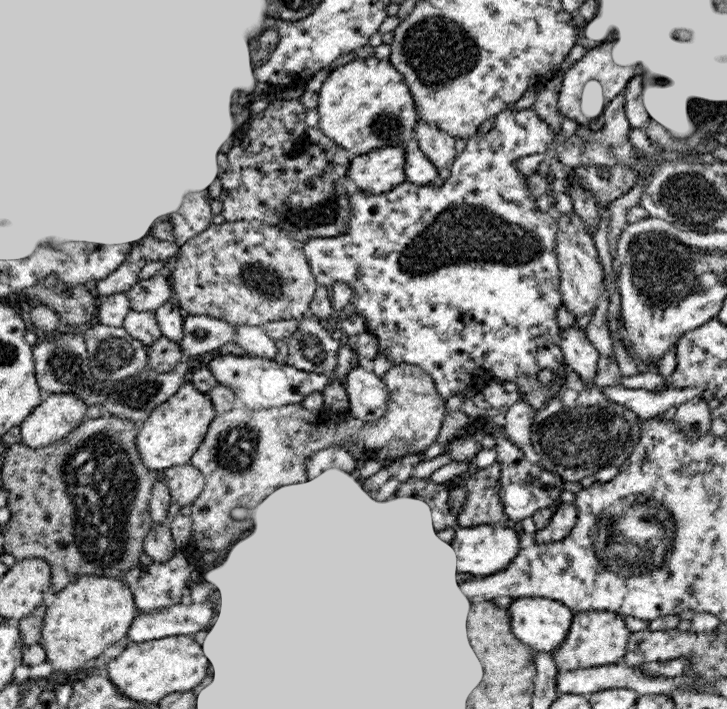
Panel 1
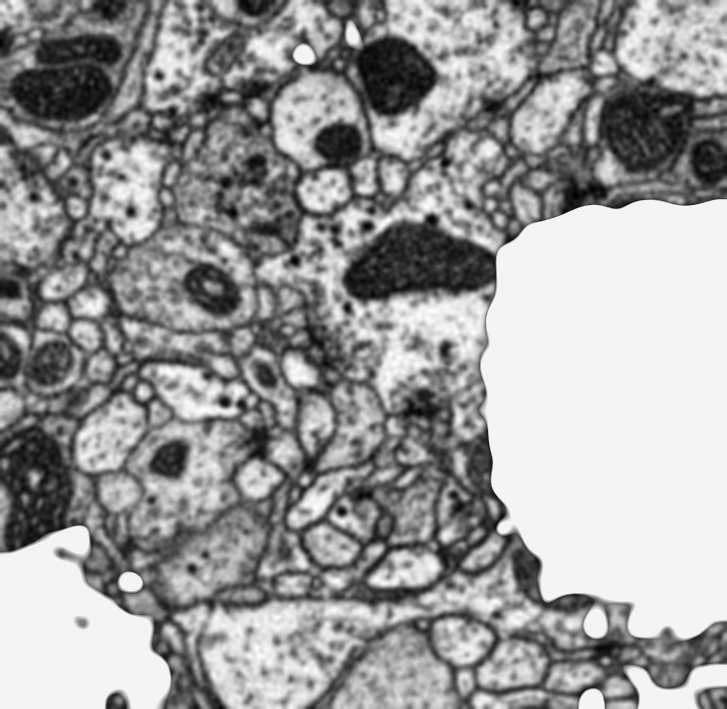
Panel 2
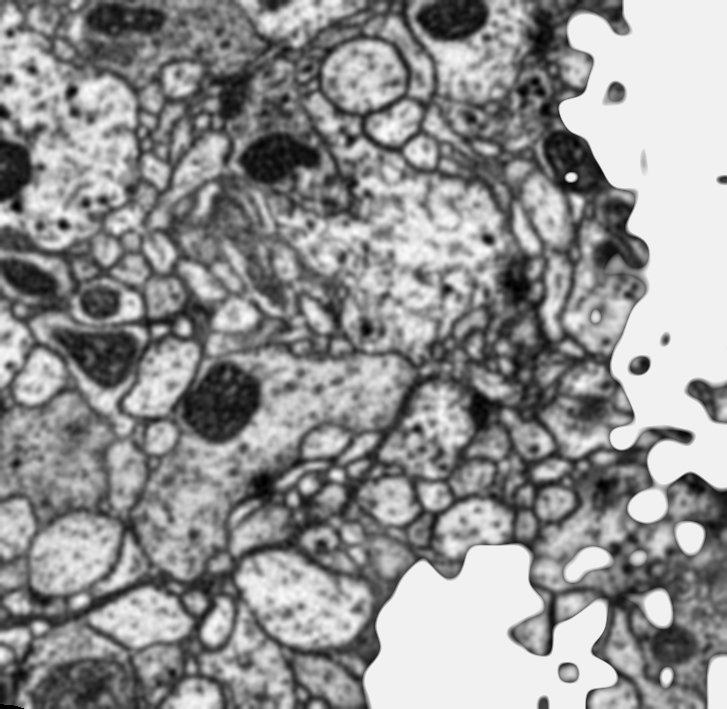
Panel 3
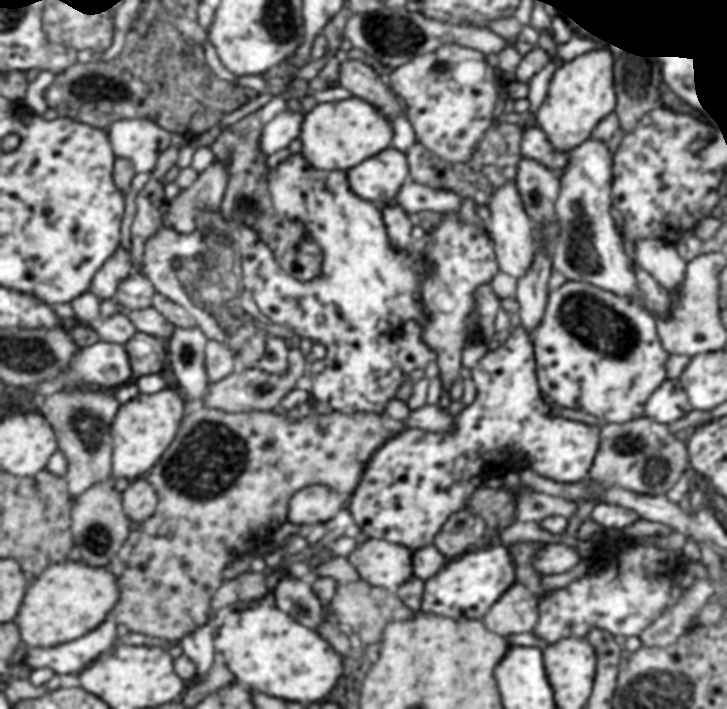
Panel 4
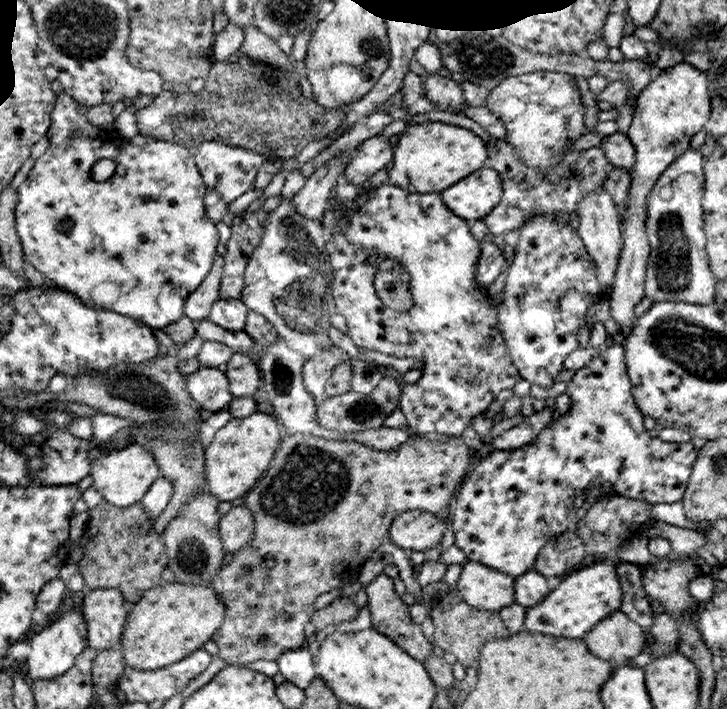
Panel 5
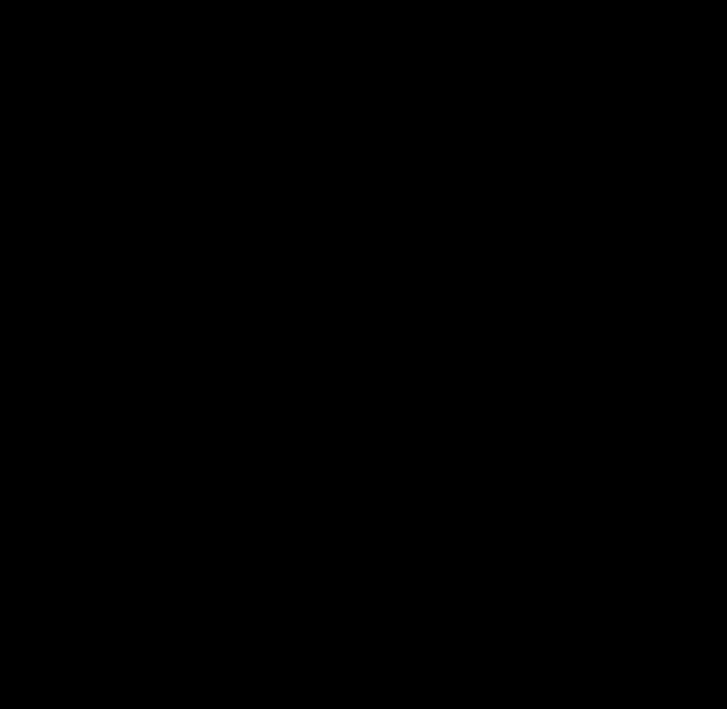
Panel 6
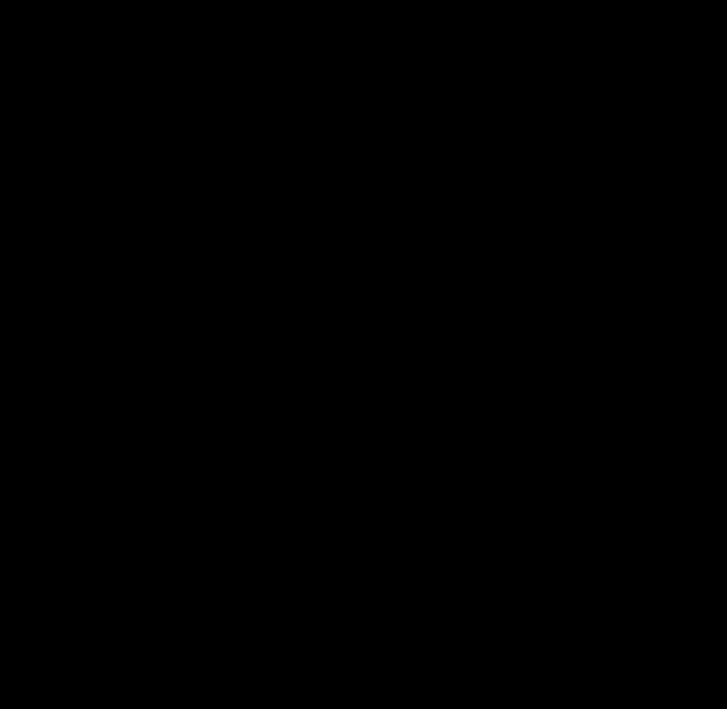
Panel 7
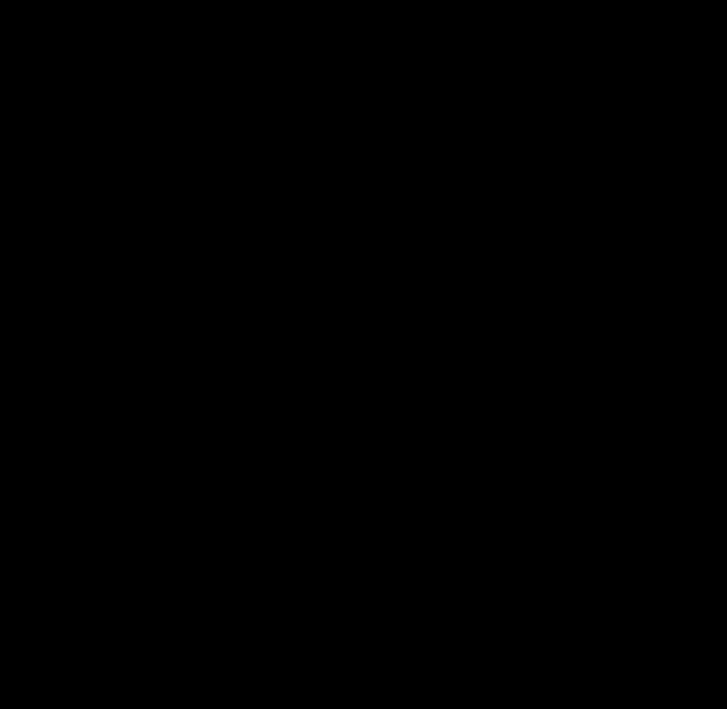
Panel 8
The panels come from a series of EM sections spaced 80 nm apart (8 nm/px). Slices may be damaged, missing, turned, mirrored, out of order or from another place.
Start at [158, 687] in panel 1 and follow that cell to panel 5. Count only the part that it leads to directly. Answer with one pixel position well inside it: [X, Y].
[238, 702]

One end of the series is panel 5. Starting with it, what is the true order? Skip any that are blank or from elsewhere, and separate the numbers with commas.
5, 4, 3, 1, 2

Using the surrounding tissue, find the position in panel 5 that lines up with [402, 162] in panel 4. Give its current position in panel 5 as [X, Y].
[493, 185]

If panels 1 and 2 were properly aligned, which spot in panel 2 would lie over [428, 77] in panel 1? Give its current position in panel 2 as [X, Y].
[383, 94]

